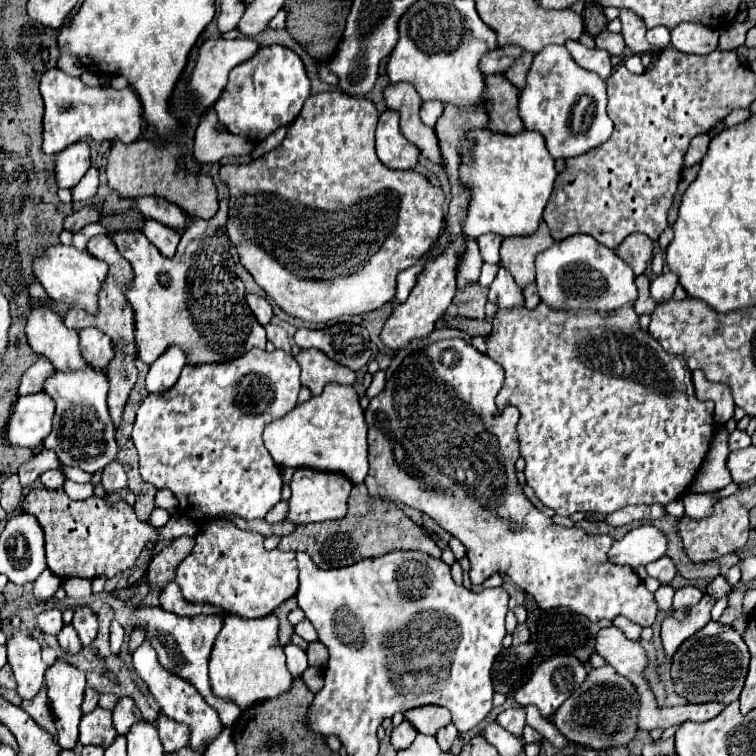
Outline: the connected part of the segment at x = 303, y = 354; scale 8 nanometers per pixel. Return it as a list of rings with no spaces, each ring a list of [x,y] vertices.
[[[301,350],[295,360],[301,366],[301,384],[311,390],[313,396],[323,392],[325,384],[353,384],[355,372],[347,370],[347,366],[339,366],[331,358],[327,358],[321,350]]]

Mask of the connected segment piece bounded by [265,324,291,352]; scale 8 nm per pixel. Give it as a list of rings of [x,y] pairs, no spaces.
[[[267,324],[265,326],[265,330],[267,330],[267,338],[269,338],[269,342],[273,342],[273,346],[275,348],[281,348],[281,350],[291,350],[289,348],[289,338],[287,338],[287,332],[281,328],[281,326],[275,326],[275,324]]]

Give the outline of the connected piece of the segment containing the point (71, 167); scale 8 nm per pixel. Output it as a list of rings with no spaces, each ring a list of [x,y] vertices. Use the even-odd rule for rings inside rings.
[[[77,142],[55,156],[55,180],[59,188],[73,188],[91,168],[89,144]]]

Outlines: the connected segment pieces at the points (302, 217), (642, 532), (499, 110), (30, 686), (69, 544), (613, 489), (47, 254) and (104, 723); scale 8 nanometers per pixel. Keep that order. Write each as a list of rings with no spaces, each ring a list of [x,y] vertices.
[[[339,90],[319,92],[307,98],[301,114],[289,126],[285,140],[271,152],[263,154],[263,158],[253,160],[251,164],[227,164],[221,168],[221,178],[229,186],[229,220],[227,220],[227,236],[235,244],[237,254],[245,270],[253,276],[257,286],[261,286],[269,298],[273,298],[283,312],[295,316],[305,322],[329,322],[343,314],[363,314],[377,310],[395,298],[397,288],[397,274],[409,266],[413,266],[427,250],[435,246],[439,240],[445,224],[441,206],[445,202],[445,194],[441,188],[429,184],[425,176],[415,170],[391,170],[387,168],[375,154],[375,128],[377,128],[377,110],[371,100],[347,96]]]
[[[643,524],[623,538],[615,540],[607,558],[617,566],[647,566],[659,560],[667,550],[667,538],[651,524]]]
[[[485,74],[485,92],[489,128],[493,132],[517,134],[525,126],[517,112],[517,88],[501,74]]]
[[[21,630],[13,632],[7,638],[7,658],[17,680],[17,692],[21,698],[35,698],[45,682],[45,662],[41,660],[41,644],[23,634]]]
[[[33,488],[27,492],[21,508],[39,520],[45,532],[47,566],[59,578],[113,578],[115,574],[131,570],[135,568],[135,562],[147,540],[153,540],[155,532],[153,526],[135,516],[133,508],[125,500],[109,502],[99,496],[71,500],[63,488]]]
[[[539,304],[535,310],[527,310],[525,306],[511,308],[511,310],[497,310],[491,320],[493,330],[487,334],[487,356],[499,362],[505,370],[503,388],[497,394],[497,402],[509,402],[521,412],[521,420],[517,424],[521,456],[525,458],[525,476],[527,484],[535,490],[539,500],[553,508],[561,516],[571,516],[575,512],[599,512],[611,514],[621,510],[629,504],[669,504],[671,500],[683,496],[691,486],[703,458],[709,450],[715,426],[713,426],[713,408],[711,400],[701,402],[695,398],[691,370],[683,362],[683,358],[675,354],[667,354],[649,332],[641,330],[639,316],[635,314],[633,306],[623,306],[623,310],[615,310],[615,314],[599,314],[595,310],[581,310],[581,312],[567,312],[567,310],[553,310],[547,304]]]
[[[65,244],[51,246],[33,258],[33,272],[53,302],[61,302],[65,306],[79,304],[87,312],[97,310],[97,292],[107,276],[107,264],[99,262],[89,252],[79,252],[73,246]]]
[[[97,706],[93,712],[83,714],[79,724],[79,742],[83,746],[95,744],[95,746],[107,748],[115,738],[117,738],[117,732],[111,722],[111,710]]]

